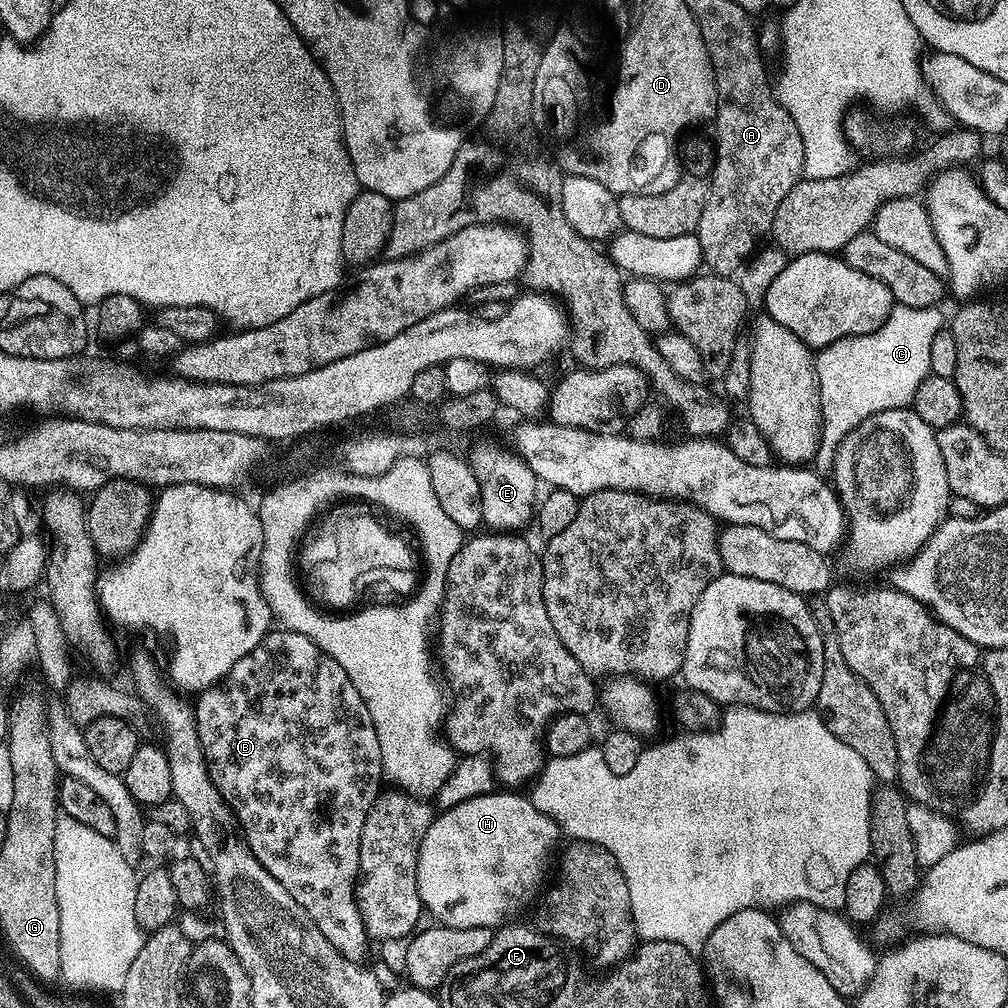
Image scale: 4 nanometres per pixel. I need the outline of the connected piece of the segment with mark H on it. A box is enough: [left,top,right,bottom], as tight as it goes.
[418,790,562,930]

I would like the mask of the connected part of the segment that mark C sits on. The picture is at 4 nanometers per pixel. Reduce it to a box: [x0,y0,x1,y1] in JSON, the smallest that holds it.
[814,304,946,470]

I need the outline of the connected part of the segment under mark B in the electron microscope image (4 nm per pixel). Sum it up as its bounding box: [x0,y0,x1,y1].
[194,630,384,961]

